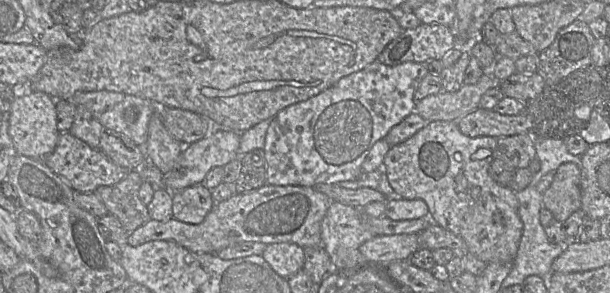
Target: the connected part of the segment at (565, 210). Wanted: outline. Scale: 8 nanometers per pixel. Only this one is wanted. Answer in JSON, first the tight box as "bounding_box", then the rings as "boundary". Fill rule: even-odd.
{"bounding_box":[542,162,581,223],"boundary":[[[573,162],[561,164],[555,171],[551,185],[542,193],[543,206],[563,223],[572,213],[581,209],[581,169]]]}

